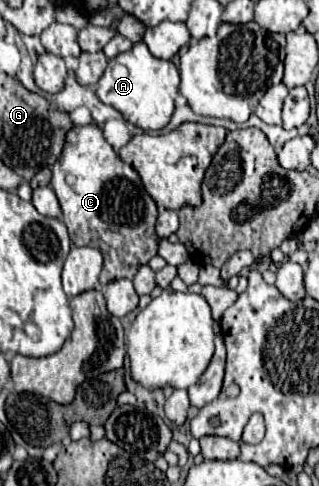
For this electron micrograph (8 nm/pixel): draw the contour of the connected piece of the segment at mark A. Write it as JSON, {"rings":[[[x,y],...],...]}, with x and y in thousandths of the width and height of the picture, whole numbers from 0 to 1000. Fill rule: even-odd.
{"rings":[[[439,84],[408,105],[376,109],[370,117],[339,126],[332,146],[307,167],[301,195],[313,200],[320,212],[370,224],[401,253],[464,270],[464,265],[508,265],[527,257],[545,233],[545,204],[558,195],[558,175],[564,175],[564,150],[552,134],[539,126],[483,117],[464,105],[464,93]]]}

